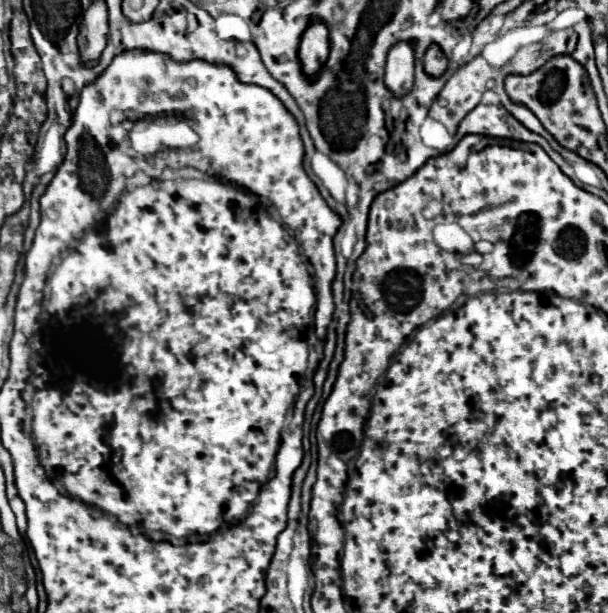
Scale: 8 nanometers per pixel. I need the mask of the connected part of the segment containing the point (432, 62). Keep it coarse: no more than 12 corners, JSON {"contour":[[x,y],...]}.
{"contour":[[430,44],[424,54],[424,70],[440,76],[448,66],[438,44]]}

